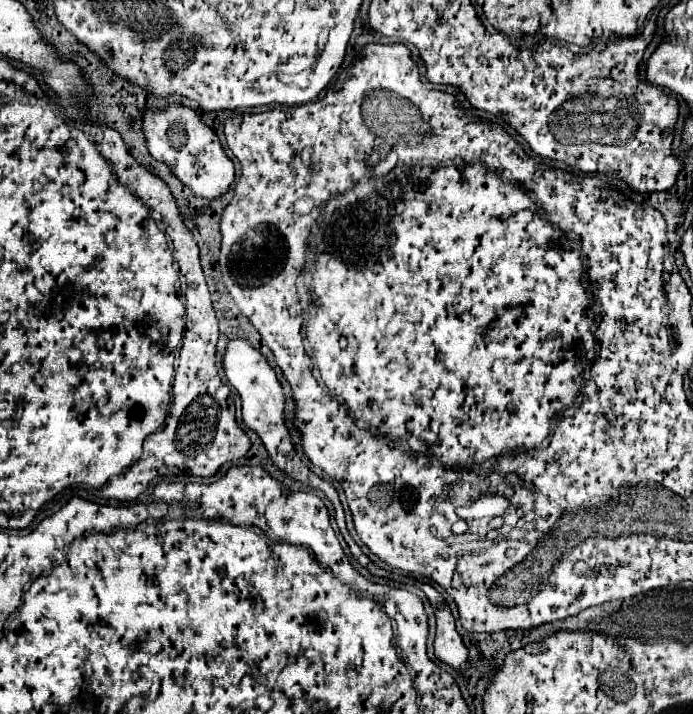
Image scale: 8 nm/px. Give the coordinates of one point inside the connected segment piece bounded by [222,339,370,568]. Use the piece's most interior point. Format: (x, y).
(247, 370)

